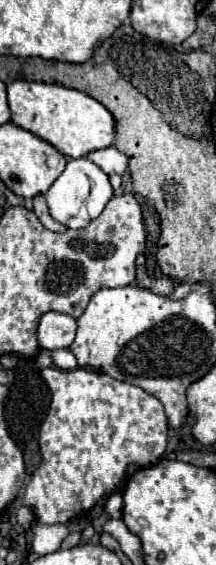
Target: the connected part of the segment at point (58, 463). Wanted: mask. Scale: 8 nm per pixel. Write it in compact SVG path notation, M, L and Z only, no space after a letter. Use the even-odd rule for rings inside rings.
M45 368L43 378L51 390L51 406L47 418L39 430L41 464L31 474L31 482L25 488L23 506L31 508L37 522L41 524L67 524L87 514L103 496L111 494L125 480L127 466L151 466L159 462L167 446L167 418L163 404L139 386L119 382L103 372L75 368Z

